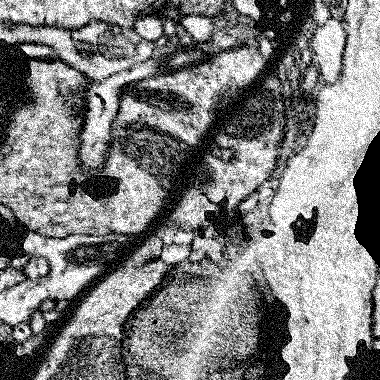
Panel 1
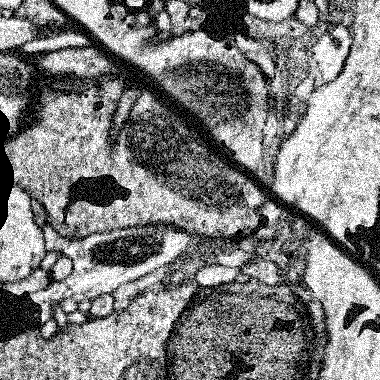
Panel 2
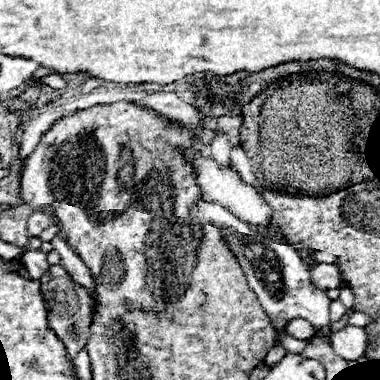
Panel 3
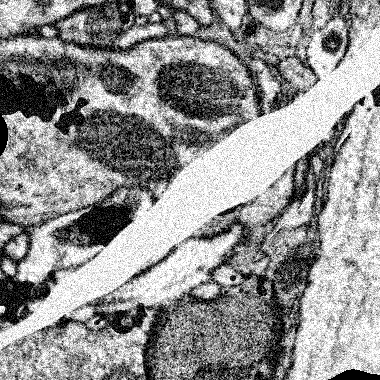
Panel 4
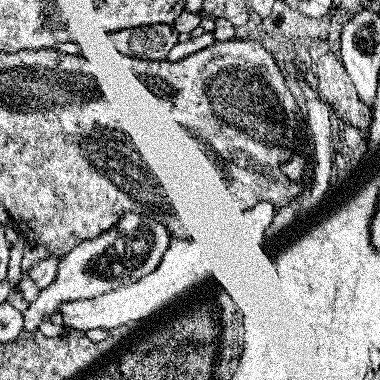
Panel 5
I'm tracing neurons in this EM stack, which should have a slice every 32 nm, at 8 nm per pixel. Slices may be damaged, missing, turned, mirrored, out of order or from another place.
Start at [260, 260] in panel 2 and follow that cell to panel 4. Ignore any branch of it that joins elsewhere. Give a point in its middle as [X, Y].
[258, 268]

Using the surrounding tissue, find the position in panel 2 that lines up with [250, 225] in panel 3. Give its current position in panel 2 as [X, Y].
[158, 271]

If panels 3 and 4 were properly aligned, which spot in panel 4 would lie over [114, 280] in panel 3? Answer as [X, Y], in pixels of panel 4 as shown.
[108, 79]

